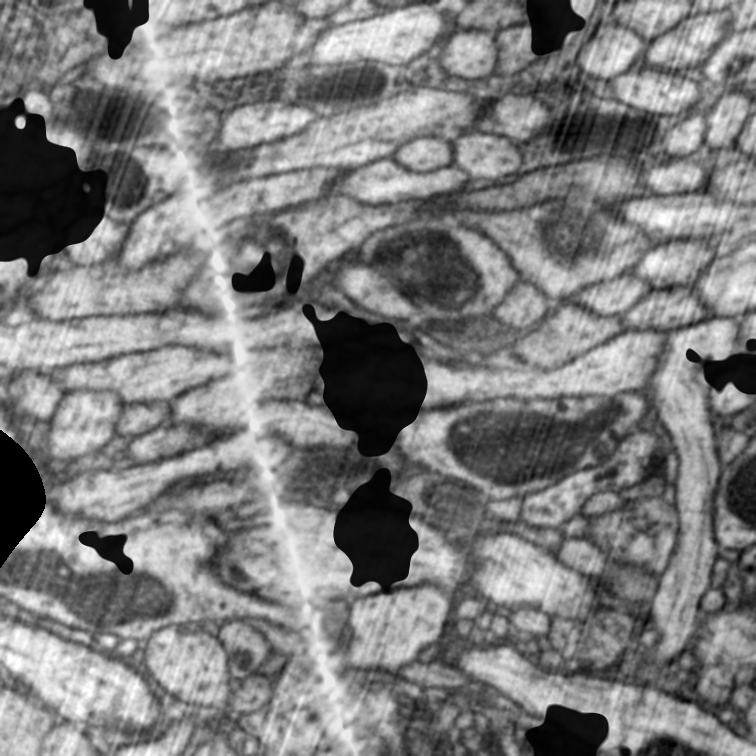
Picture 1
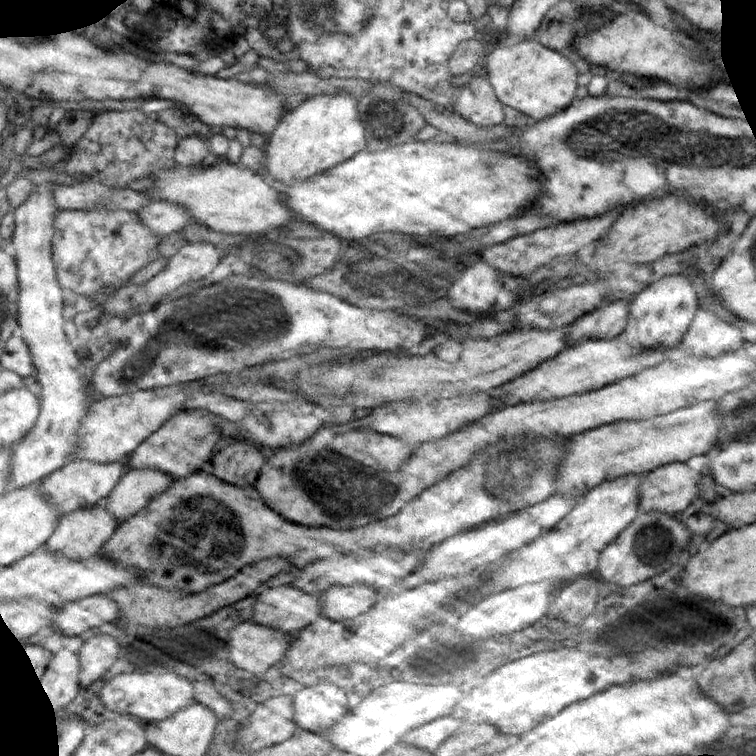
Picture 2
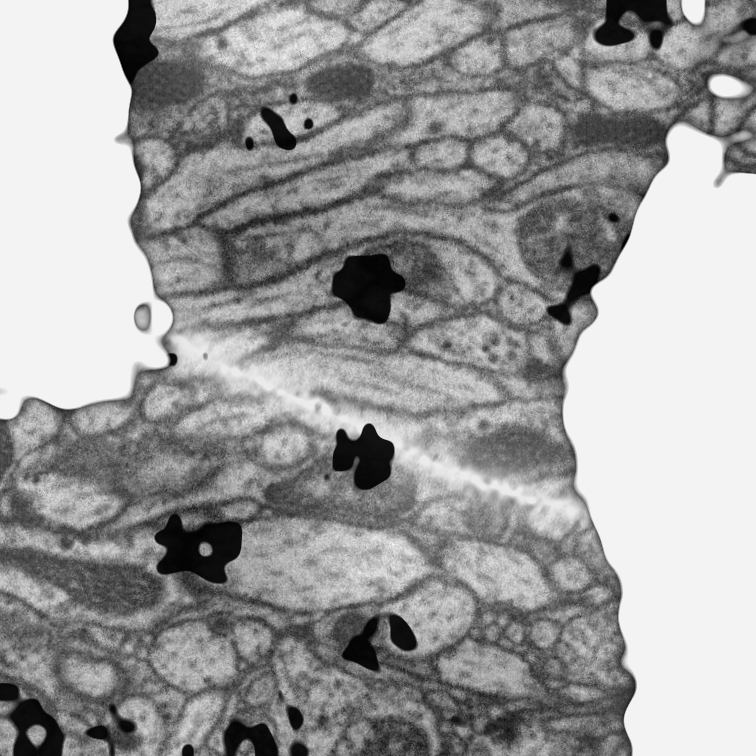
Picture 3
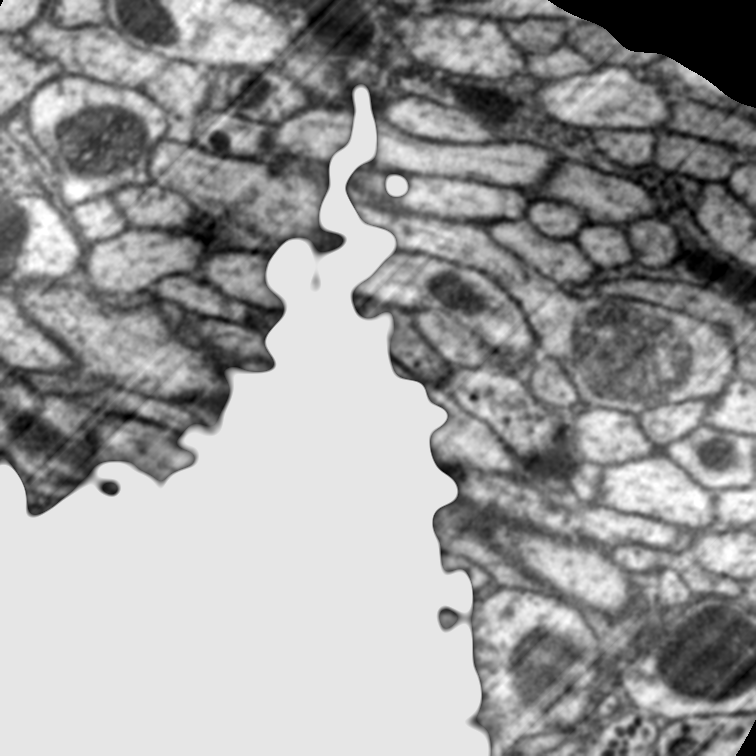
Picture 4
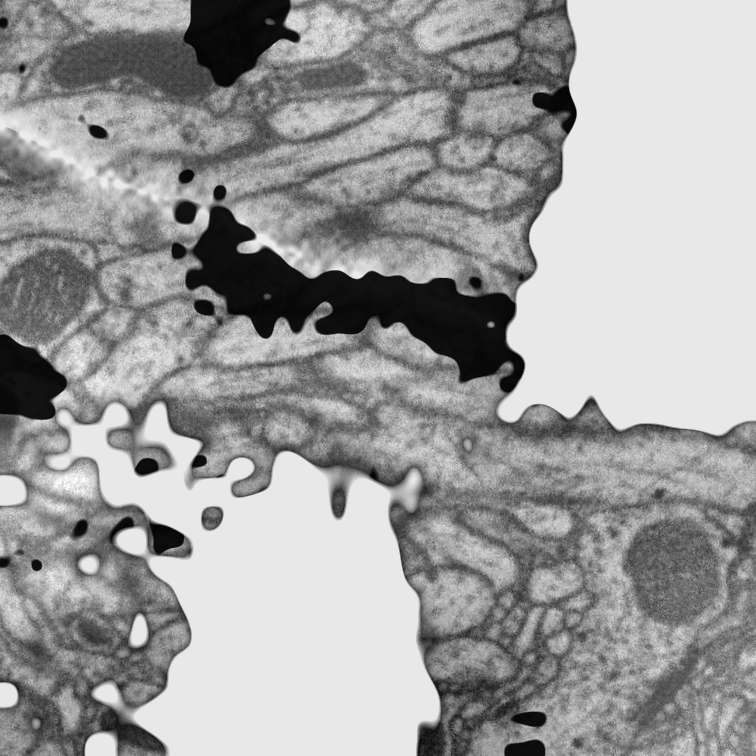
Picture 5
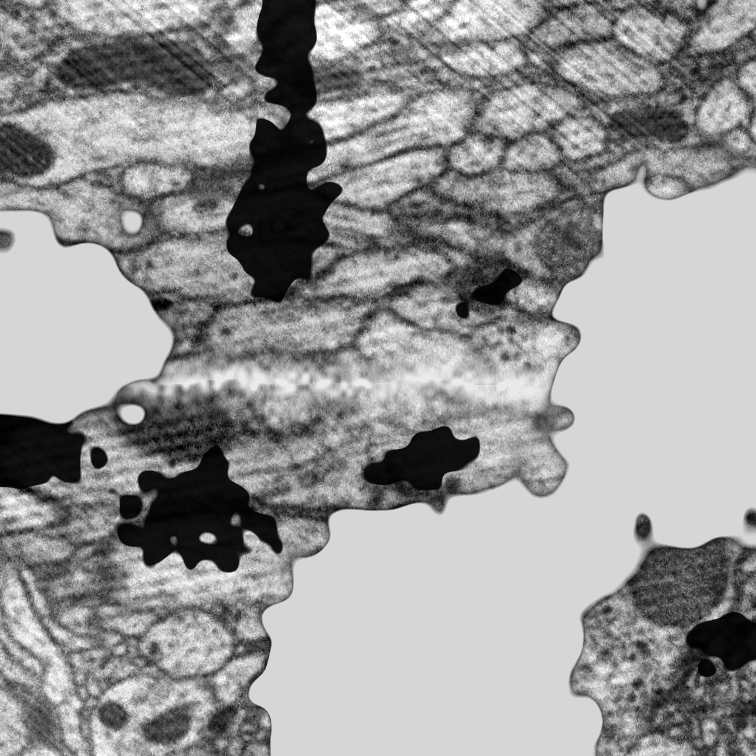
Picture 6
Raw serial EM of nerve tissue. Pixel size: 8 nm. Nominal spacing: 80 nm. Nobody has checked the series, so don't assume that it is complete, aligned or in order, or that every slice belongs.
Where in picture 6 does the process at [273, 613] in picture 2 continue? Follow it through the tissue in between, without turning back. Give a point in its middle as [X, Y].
[534, 154]

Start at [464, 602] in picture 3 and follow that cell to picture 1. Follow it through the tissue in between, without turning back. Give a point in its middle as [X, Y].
[390, 630]

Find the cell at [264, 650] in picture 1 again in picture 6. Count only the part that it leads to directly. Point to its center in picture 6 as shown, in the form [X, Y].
[255, 625]

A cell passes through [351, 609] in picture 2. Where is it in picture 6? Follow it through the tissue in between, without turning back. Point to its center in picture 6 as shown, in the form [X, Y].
[476, 155]

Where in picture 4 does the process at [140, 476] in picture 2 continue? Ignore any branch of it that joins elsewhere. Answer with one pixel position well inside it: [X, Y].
[664, 426]

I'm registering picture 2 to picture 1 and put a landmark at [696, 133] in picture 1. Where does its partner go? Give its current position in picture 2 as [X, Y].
[92, 655]

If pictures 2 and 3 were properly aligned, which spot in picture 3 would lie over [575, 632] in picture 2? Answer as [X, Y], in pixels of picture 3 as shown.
[206, 95]

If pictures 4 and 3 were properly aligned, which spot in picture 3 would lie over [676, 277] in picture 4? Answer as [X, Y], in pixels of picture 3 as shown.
[589, 150]

